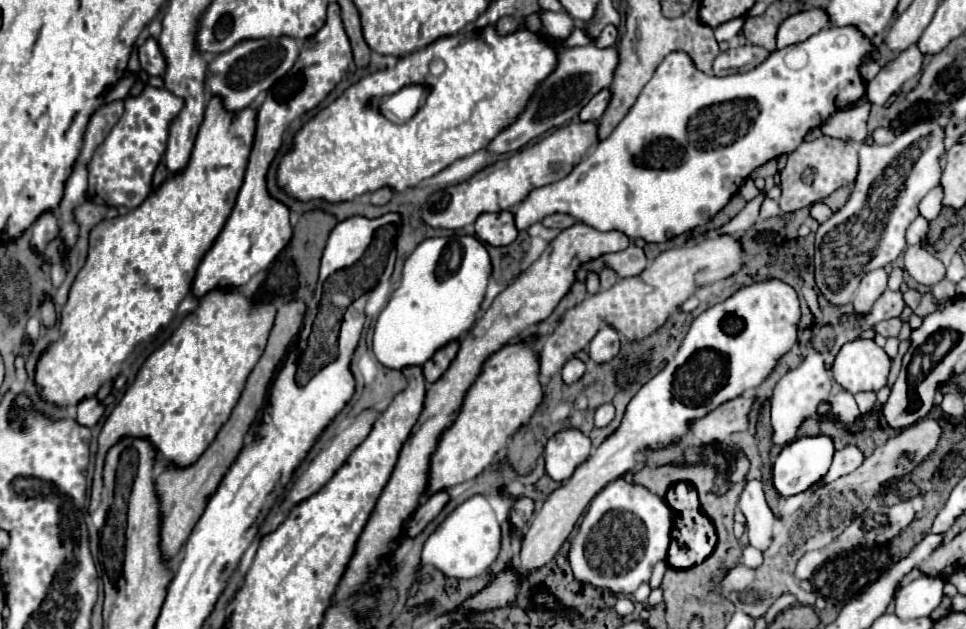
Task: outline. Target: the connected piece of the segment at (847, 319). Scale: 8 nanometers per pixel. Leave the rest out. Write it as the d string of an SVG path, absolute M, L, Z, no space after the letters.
M886 289L874 303L874 307L870 309L870 313L866 315L858 315L856 311L848 313L848 315L842 315L838 325L840 327L850 327L850 325L860 325L864 329L868 327L874 327L876 323L884 321L884 319L892 319L892 317L898 317L904 309L904 301L902 301L902 293L900 291L890 291Z

